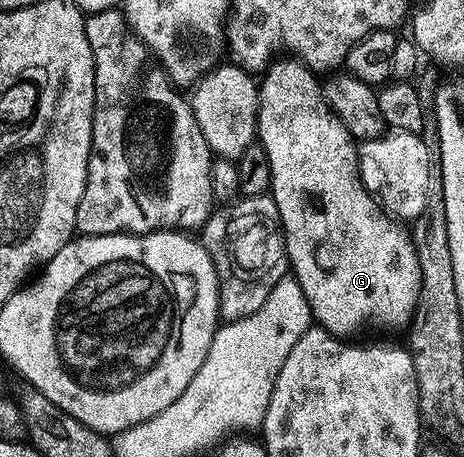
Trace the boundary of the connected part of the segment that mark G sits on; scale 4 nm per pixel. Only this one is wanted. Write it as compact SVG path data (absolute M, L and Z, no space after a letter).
M281 58L272 63L260 81L261 105L257 111L257 140L265 148L265 153L271 166L271 195L275 206L279 210L281 229L285 235L285 253L289 256L289 266L292 275L299 282L303 294L307 298L309 308L313 312L314 321L320 327L326 328L332 336L338 338L353 338L356 332L364 328L403 328L408 329L413 322L413 314L417 310L417 303L421 298L421 262L417 256L417 246L414 237L400 219L394 218L379 203L376 196L365 187L361 180L361 166L359 163L359 148L353 136L347 130L341 119L333 113L329 101L323 91L322 81L315 75L312 68L302 64L296 58Z

